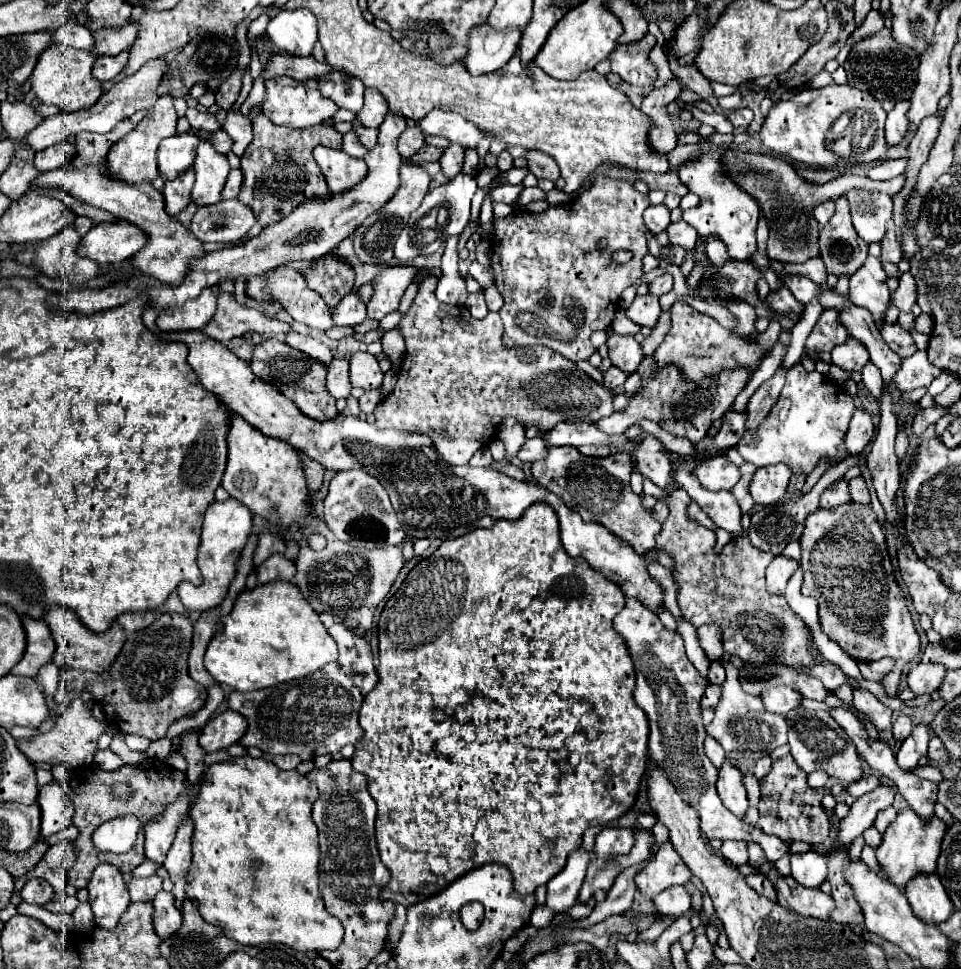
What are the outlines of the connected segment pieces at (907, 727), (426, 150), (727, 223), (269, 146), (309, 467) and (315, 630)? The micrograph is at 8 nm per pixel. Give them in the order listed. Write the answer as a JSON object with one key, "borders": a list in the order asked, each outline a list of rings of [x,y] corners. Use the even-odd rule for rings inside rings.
{"borders":[[[[901,713],[901,715],[895,719],[895,723],[893,723],[893,737],[895,737],[897,741],[903,741],[905,737],[909,737],[911,729],[913,729],[911,717],[909,717],[907,713]]],[[[423,145],[423,147],[411,157],[411,163],[415,163],[415,165],[423,165],[423,163],[427,163],[427,161],[439,161],[441,153],[443,153],[443,151],[441,151],[439,147]]],[[[709,151],[699,155],[697,159],[685,163],[679,169],[679,179],[685,187],[689,187],[691,193],[699,195],[699,207],[683,211],[683,219],[697,229],[701,237],[713,235],[715,239],[723,241],[727,247],[727,253],[731,259],[751,259],[751,255],[757,251],[757,241],[755,241],[755,227],[759,221],[759,207],[755,201],[741,189],[733,185],[733,181],[721,171],[719,157],[723,151]]],[[[259,115],[253,123],[255,139],[245,149],[241,157],[241,171],[243,171],[243,185],[239,193],[239,201],[247,205],[253,213],[257,223],[263,227],[273,225],[273,221],[281,221],[287,217],[305,197],[329,197],[329,187],[323,179],[321,169],[313,161],[313,149],[317,145],[327,145],[331,149],[341,149],[341,133],[333,127],[309,127],[309,129],[285,129],[273,125],[265,115]]],[[[301,453],[301,463],[305,465],[305,479],[307,479],[307,489],[317,495],[323,487],[323,465],[317,465],[317,461],[313,461],[311,457],[305,457],[305,453]]],[[[273,581],[243,591],[237,597],[233,611],[221,621],[219,631],[209,641],[205,653],[205,667],[217,683],[225,683],[235,691],[255,691],[273,687],[277,683],[301,679],[309,673],[323,669],[323,665],[335,659],[337,659],[337,643],[333,641],[325,625],[319,621],[315,609],[305,601],[305,597],[301,597],[301,591],[289,581]]]]}

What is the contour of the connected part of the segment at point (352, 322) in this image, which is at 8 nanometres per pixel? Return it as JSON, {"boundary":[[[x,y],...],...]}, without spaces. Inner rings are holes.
{"boundary":[[[351,291],[335,305],[333,321],[337,327],[355,327],[367,317],[365,311],[365,303],[359,299],[357,291]]]}

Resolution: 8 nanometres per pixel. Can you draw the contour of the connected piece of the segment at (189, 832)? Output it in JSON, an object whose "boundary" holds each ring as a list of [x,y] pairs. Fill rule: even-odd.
{"boundary":[[[185,813],[185,821],[181,821],[181,825],[177,827],[175,841],[169,849],[165,865],[163,865],[169,871],[169,877],[175,885],[173,895],[175,895],[175,903],[179,909],[185,899],[185,885],[187,885],[185,875],[191,865],[191,837],[193,837],[193,821],[189,821],[189,813]]]}

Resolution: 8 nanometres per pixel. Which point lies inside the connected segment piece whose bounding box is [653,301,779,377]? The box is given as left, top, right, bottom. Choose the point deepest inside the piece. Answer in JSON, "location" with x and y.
{"location":[696,342]}

